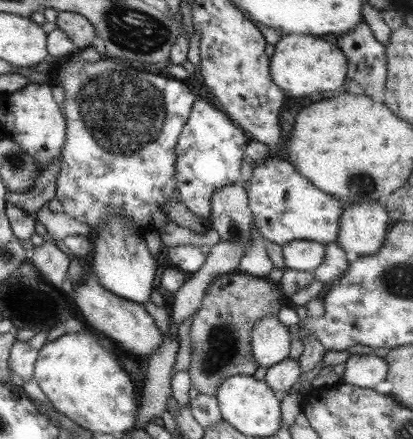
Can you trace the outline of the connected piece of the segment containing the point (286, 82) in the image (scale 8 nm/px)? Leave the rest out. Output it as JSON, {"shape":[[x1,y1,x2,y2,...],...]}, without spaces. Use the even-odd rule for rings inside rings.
{"shape":[[310,34,283,36,275,44,269,73,273,81,292,98,312,96,316,92,330,92,343,86,347,73,346,55,333,43]]}

